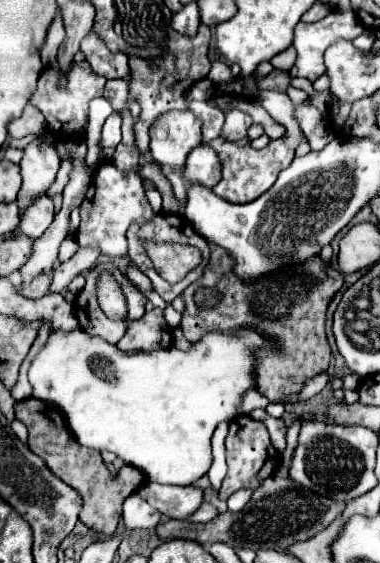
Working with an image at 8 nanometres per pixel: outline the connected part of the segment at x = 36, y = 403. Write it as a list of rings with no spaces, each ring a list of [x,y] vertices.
[[[26,399],[26,401],[20,401],[16,403],[16,417],[20,421],[26,423],[30,435],[28,435],[28,447],[32,447],[32,451],[36,451],[38,455],[42,455],[48,463],[48,467],[64,481],[68,483],[70,487],[74,487],[82,499],[84,499],[84,507],[80,511],[80,521],[102,533],[102,535],[108,535],[112,537],[116,533],[116,527],[118,527],[118,519],[122,515],[122,501],[134,493],[136,489],[142,487],[142,483],[146,481],[144,473],[138,471],[136,467],[130,467],[130,465],[124,465],[118,475],[114,477],[106,465],[102,463],[102,457],[100,457],[100,451],[96,449],[90,449],[90,447],[84,447],[80,445],[68,431],[68,425],[66,425],[66,419],[62,419],[60,411],[56,405],[50,405],[50,403],[44,403],[40,399]]]

